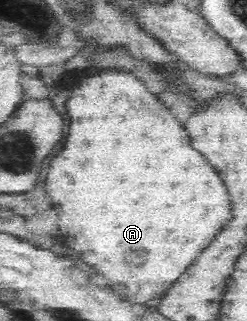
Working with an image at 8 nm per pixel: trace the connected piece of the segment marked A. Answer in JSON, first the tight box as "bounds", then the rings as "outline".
{"bounds":[46,68,230,305],"outline":[[[104,68],[90,77],[71,77],[68,80],[71,84],[68,87],[74,87],[74,93],[68,101],[68,113],[72,117],[70,135],[60,155],[56,155],[50,163],[48,179],[46,179],[46,195],[52,199],[52,207],[58,213],[57,235],[64,237],[66,245],[80,255],[80,260],[94,267],[96,273],[104,277],[106,283],[110,283],[110,291],[118,291],[120,299],[126,300],[126,303],[147,305],[151,304],[150,301],[159,300],[158,297],[164,294],[162,291],[166,291],[166,287],[170,287],[170,283],[174,283],[182,275],[182,271],[186,271],[192,259],[196,259],[198,253],[204,251],[206,243],[210,243],[210,239],[222,229],[222,223],[230,219],[230,203],[228,203],[228,195],[226,195],[226,187],[222,179],[216,175],[214,168],[206,163],[206,159],[202,159],[202,155],[198,155],[190,147],[190,139],[186,131],[180,127],[174,115],[168,113],[164,105],[160,105],[163,102],[154,97],[156,94],[150,93],[138,78],[126,73],[118,73],[116,69]]]}

